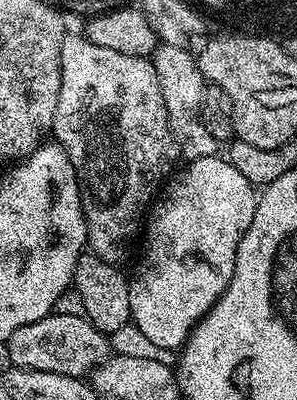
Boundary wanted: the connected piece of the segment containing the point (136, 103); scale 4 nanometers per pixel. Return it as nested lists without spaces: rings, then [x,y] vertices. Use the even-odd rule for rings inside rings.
[[[67,34],[62,47],[62,85],[60,86],[60,102],[56,106],[52,136],[57,143],[62,145],[78,175],[78,189],[82,192],[82,209],[86,215],[86,242],[89,251],[93,252],[95,256],[104,258],[110,264],[122,262],[122,259],[126,256],[126,247],[129,246],[130,239],[134,236],[134,231],[137,228],[139,231],[140,221],[147,215],[148,205],[155,199],[163,181],[171,175],[170,167],[173,166],[174,159],[179,159],[180,156],[180,149],[175,141],[174,132],[170,128],[170,119],[164,106],[164,94],[160,94],[160,82],[156,78],[153,63],[145,56],[116,54],[116,50],[96,46],[93,42],[87,40],[85,35]]]

